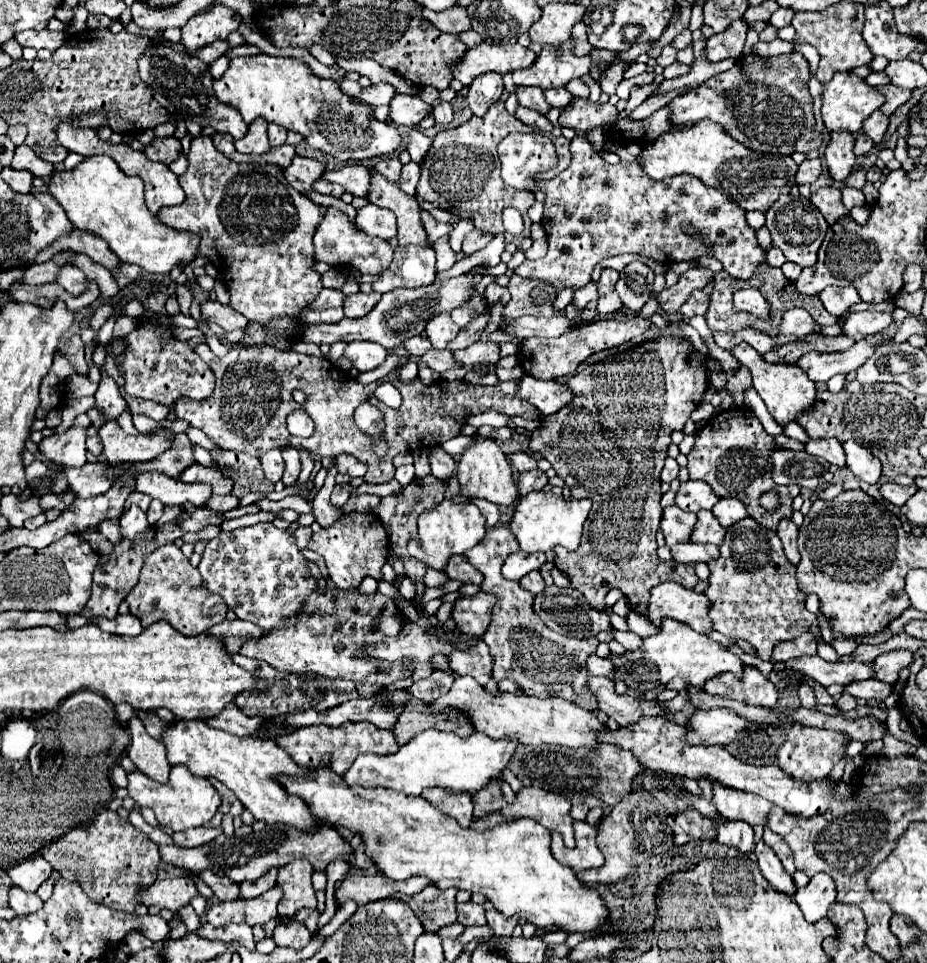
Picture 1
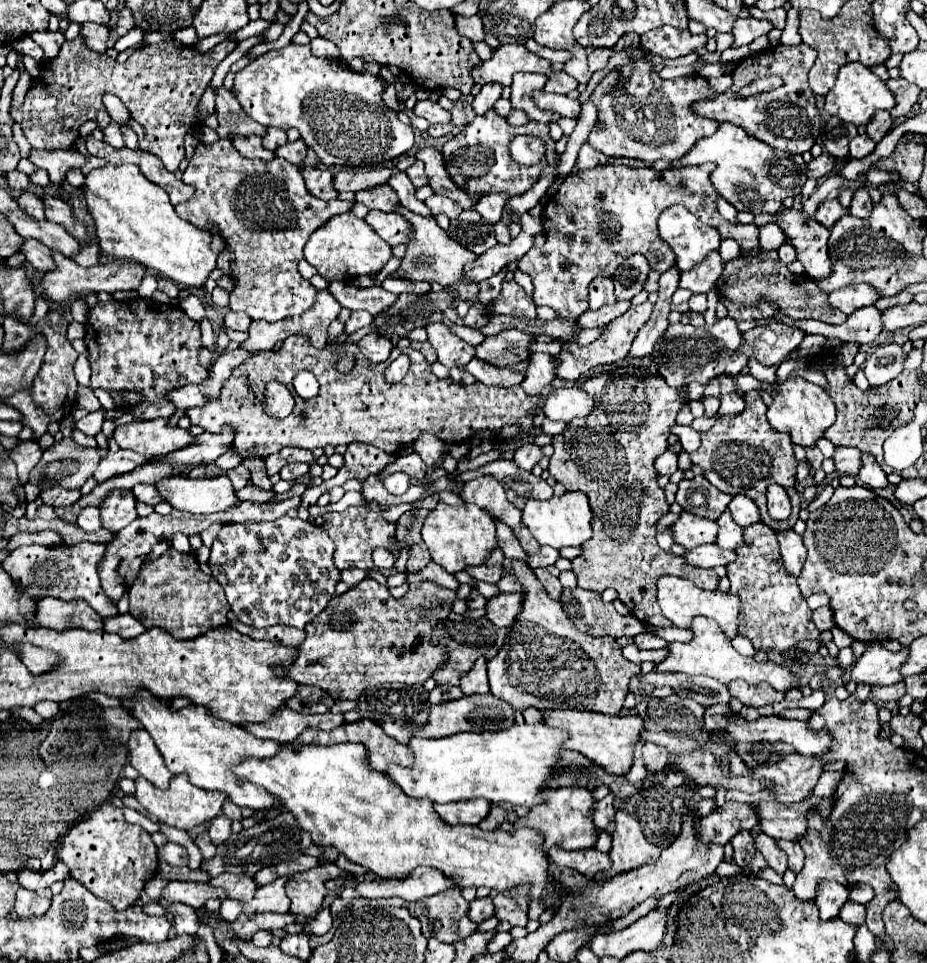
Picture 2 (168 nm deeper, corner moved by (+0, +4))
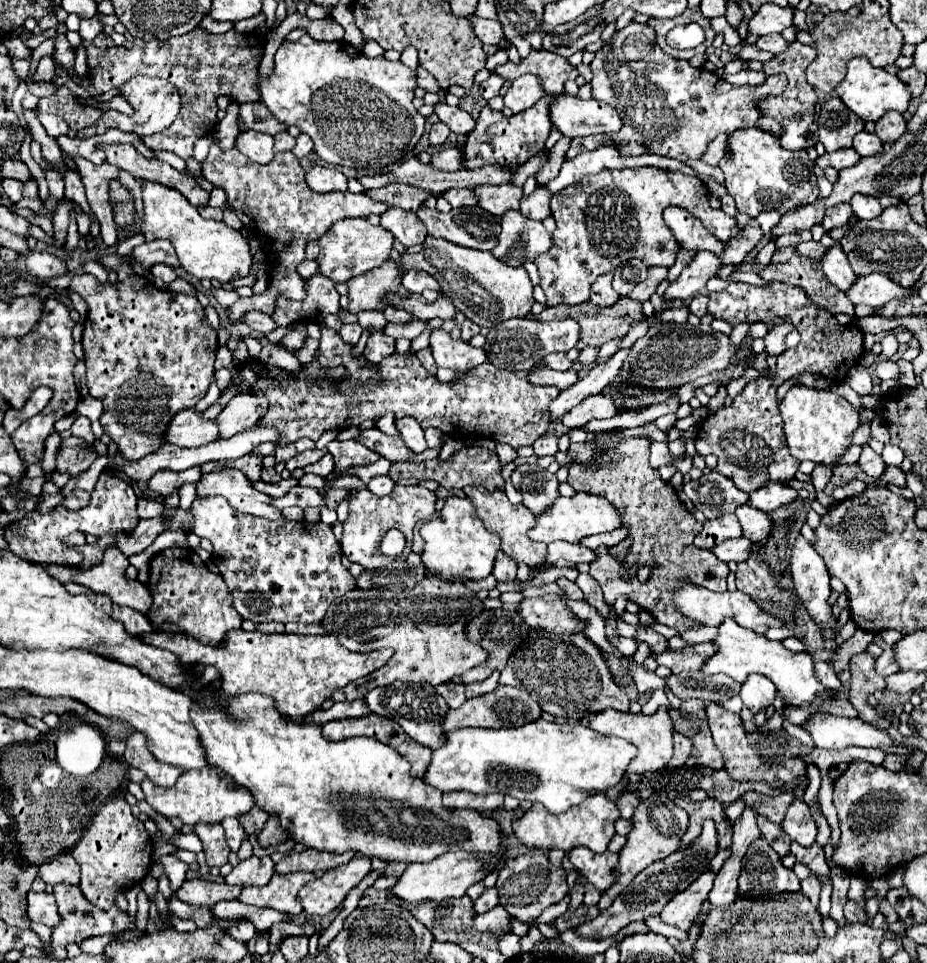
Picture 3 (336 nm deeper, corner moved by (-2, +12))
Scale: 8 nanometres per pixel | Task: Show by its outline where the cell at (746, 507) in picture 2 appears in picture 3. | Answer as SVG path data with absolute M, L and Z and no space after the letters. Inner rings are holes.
M771 482L769 486L763 486L761 490L755 490L753 494L749 494L749 504L753 504L757 510L769 514L769 512L777 510L779 506L793 502L795 498L797 498L797 490Z

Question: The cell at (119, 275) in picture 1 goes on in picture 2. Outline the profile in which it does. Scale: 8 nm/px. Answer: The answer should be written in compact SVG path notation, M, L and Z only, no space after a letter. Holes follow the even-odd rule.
M98 244L85 245L73 260L83 267L91 267L100 263L100 247Z

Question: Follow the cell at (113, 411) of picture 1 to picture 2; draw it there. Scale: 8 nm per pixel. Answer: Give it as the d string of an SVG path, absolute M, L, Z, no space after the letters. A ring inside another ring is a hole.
M101 408L101 410L97 410L97 412L91 412L91 414L87 414L85 418L81 418L81 420L77 420L77 430L81 430L83 434L87 434L87 436L95 436L97 432L101 432L101 424L103 424L103 414L105 414L105 410Z

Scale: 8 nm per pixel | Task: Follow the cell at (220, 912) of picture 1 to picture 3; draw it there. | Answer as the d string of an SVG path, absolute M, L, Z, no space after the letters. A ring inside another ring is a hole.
M291 872L291 874L273 874L271 882L267 886L247 886L239 894L239 902L251 904L251 906L263 906L273 908L283 914L297 916L303 908L297 902L297 892L301 886L305 886L309 880L313 880L311 872Z

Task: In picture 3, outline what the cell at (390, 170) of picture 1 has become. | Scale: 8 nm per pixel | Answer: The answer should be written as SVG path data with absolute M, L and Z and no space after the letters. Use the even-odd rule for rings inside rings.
M421 204L415 214L435 238L445 238L459 246L477 250L493 250L497 246L501 226L497 218L487 210L481 210L481 206L459 208L451 210L449 214L441 214Z

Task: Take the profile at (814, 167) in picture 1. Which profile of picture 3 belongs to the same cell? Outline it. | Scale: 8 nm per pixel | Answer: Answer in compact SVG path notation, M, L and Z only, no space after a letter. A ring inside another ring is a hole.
M845 148L845 150L835 150L835 152L827 152L823 156L819 156L815 160L817 166L821 168L827 168L827 166L833 166L837 170L841 168L849 168L849 166L855 166L859 162L859 154L853 150L853 148Z

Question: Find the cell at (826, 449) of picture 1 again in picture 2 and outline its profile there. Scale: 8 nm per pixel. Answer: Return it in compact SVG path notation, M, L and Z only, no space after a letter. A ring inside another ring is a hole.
M839 446L835 456L835 466L839 474L849 474L849 476L857 476L859 468L861 468L861 452L857 448L847 448L847 446Z

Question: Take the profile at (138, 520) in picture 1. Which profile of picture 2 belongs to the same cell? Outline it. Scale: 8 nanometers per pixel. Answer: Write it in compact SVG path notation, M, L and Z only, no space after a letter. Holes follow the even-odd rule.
M111 490L99 510L101 510L101 524L107 530L119 532L123 530L127 524L131 524L137 518L137 510L135 510L135 496L131 494L131 490Z

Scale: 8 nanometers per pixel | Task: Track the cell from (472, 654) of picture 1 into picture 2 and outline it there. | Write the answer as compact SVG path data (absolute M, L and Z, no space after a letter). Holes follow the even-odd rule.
M475 662L471 672L463 674L461 678L461 690L463 694L487 694L489 692L489 680L487 680L487 662Z

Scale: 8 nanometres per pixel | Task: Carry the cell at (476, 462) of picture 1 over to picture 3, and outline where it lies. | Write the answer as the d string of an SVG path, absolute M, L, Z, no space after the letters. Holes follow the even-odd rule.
M465 486L463 492L473 502L475 510L477 510L477 516L483 520L483 524L491 532L499 534L499 538L501 538L501 550L505 554L509 554L515 562L525 562L527 566L537 568L537 570L541 570L541 566L547 564L545 562L547 546L541 544L541 542L533 542L527 536L527 530L535 524L535 518L533 518L533 514L523 504L511 504L507 500L507 496L505 496L503 490L481 490L479 486Z

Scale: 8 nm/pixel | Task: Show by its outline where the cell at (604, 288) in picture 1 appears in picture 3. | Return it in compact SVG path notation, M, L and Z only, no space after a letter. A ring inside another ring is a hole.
M601 274L601 278L597 278L597 282L593 282L591 286L591 302L597 306L611 306L619 300L619 294L613 290L611 286L613 274Z

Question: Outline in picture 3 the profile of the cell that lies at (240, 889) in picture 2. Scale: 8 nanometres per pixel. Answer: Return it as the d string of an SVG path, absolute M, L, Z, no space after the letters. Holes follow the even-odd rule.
M251 856L247 860L241 860L231 872L229 876L225 876L227 884L239 884L239 886L265 886L271 876L275 874L273 868L273 860L269 856L257 858Z

